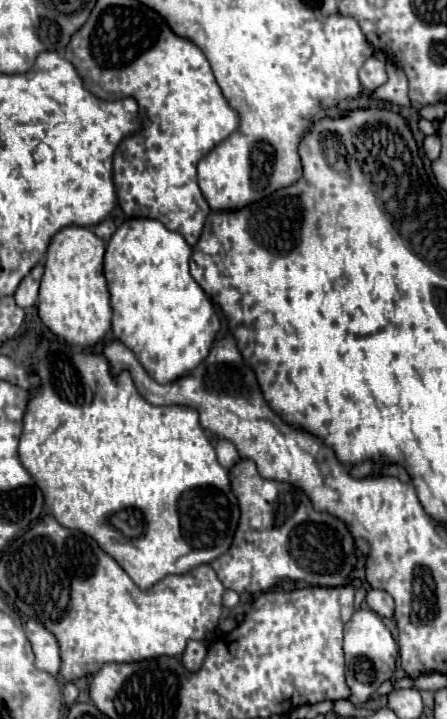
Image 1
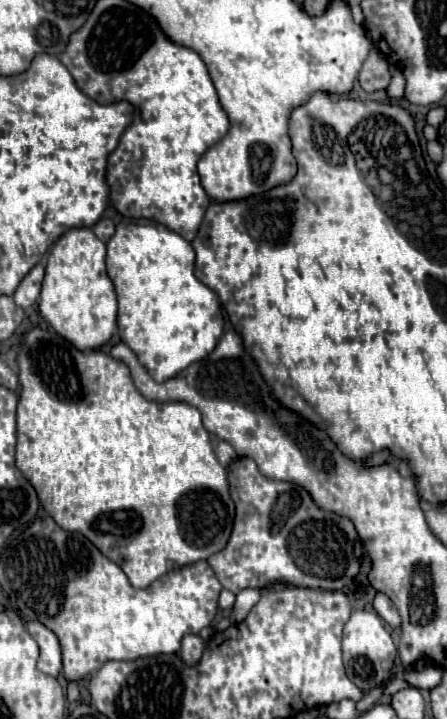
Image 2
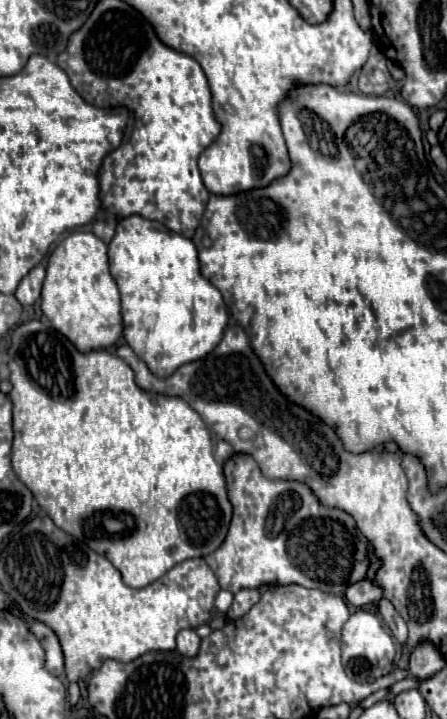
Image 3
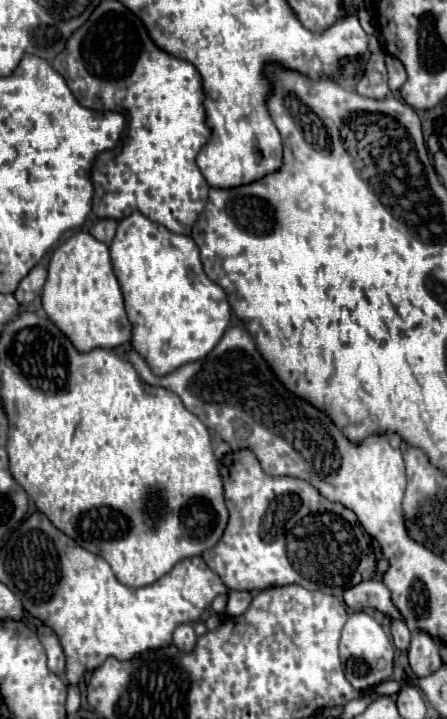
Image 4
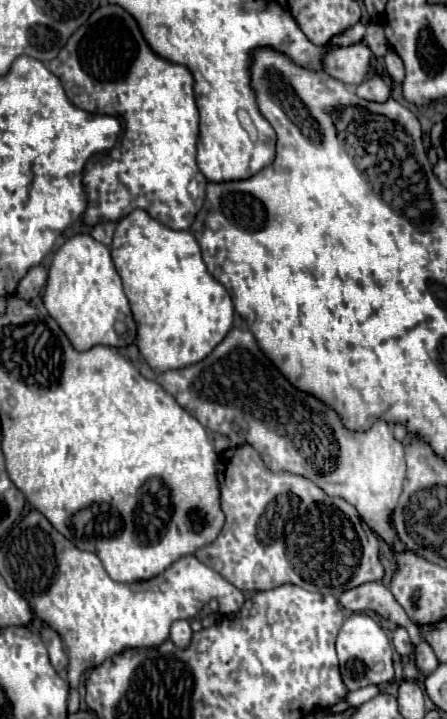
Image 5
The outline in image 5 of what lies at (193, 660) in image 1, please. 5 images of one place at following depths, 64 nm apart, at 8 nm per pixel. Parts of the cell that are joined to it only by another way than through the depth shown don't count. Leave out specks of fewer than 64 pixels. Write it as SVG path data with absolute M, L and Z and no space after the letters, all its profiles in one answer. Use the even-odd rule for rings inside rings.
M176 620L170 626L170 640L178 648L186 648L190 644L190 638L192 638L192 628L190 628L190 624L186 620Z

